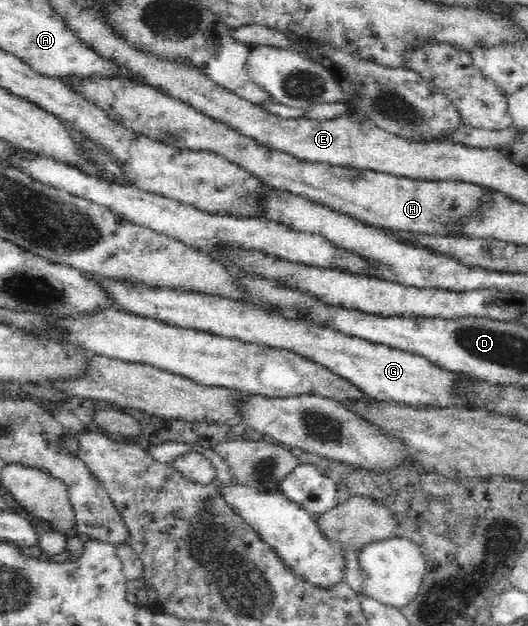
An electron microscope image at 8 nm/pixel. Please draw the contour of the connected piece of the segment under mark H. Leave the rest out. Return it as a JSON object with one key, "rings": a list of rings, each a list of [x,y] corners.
{"rings":[[[92,77],[86,81],[64,81],[75,92],[83,94],[100,106],[100,109],[104,109],[112,120],[140,134],[171,143],[172,146],[215,151],[230,162],[251,171],[269,186],[301,195],[373,227],[453,236],[445,230],[444,224],[449,219],[472,214],[472,210],[476,210],[480,206],[480,200],[484,198],[482,185],[459,179],[406,178],[375,170],[300,160],[291,154],[272,150],[150,85],[133,84],[132,81],[120,80],[118,77],[115,80],[96,80]]]}

